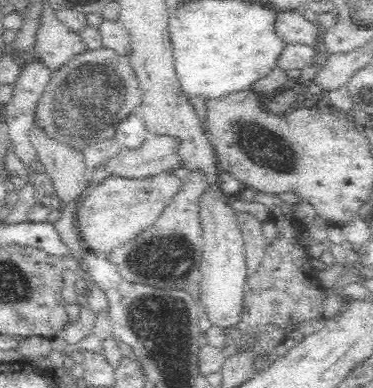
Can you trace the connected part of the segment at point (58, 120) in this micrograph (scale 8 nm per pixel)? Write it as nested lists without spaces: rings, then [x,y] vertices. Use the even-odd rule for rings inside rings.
[[[89,49],[52,74],[37,100],[31,130],[41,131],[47,140],[83,154],[90,142],[115,139],[118,124],[137,114],[141,105],[142,92],[130,60],[117,57],[109,49]]]

